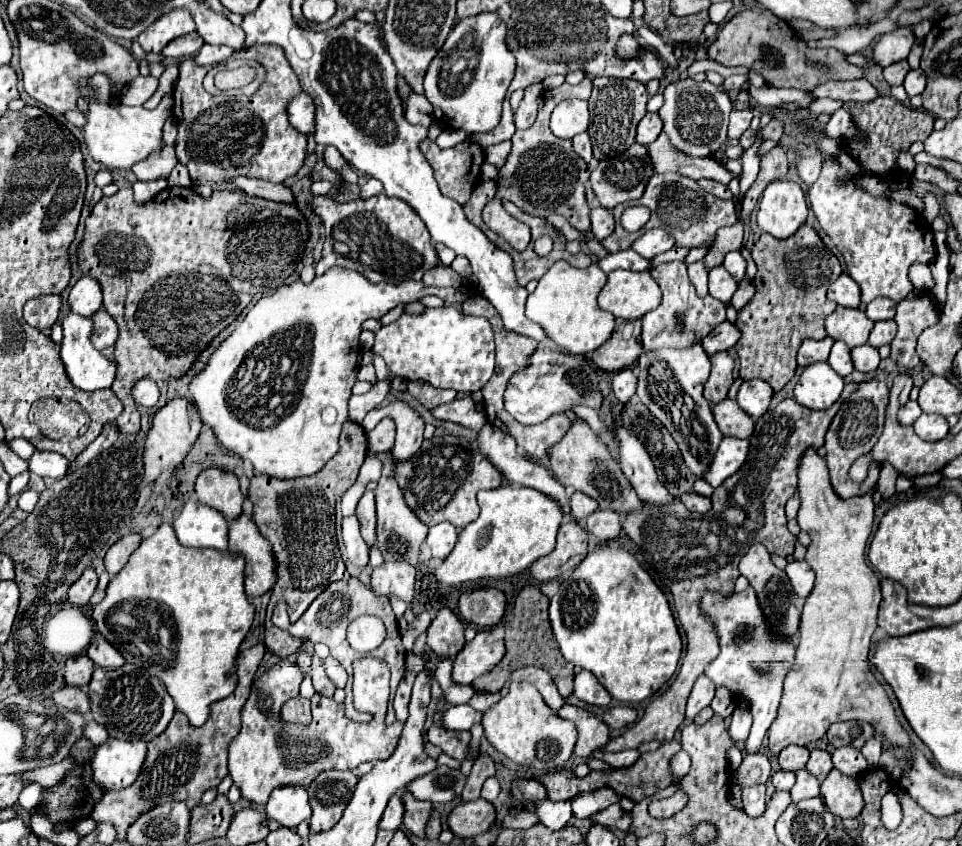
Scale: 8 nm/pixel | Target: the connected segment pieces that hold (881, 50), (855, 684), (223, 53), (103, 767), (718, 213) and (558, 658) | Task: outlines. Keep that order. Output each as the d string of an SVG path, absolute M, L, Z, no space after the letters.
M901 26L897 30L881 36L881 40L875 44L871 60L881 64L883 68L897 62L897 60L905 60L911 52L913 42L915 42L913 30L909 26Z
M807 448L799 458L797 478L797 494L801 498L797 522L811 536L805 560L817 578L801 612L795 664L787 672L779 712L767 732L769 750L779 754L789 744L809 746L821 740L833 722L863 720L875 728L881 742L889 742L889 746L883 746L879 768L887 774L899 768L901 776L905 776L911 762L897 758L893 752L897 748L909 750L911 740L899 724L885 688L873 676L869 662L881 602L879 578L865 562L865 544L873 528L875 504L871 494L865 494L861 502L837 496L829 482L825 460L813 448Z
M205 44L199 54L195 56L195 64L197 66L213 66L213 64L219 64L219 62L225 62L235 50L229 48L229 46L211 46L211 44Z
M109 738L103 742L93 758L93 780L103 790L121 790L137 778L141 762L145 760L145 742L125 742Z
M653 174L645 186L645 192L635 204L647 206L651 210L651 220L645 228L663 228L675 238L675 246L699 248L715 238L717 228L731 226L737 222L735 204L731 200L721 200L685 176L679 174Z
M525 584L521 588L521 592L515 600L513 618L509 622L505 622L507 654L489 674L477 678L471 684L475 688L475 692L499 692L515 670L525 668L525 666L537 666L537 668L545 668L551 674L551 678L557 684L563 698L571 696L571 692L573 692L573 674L575 674L573 664L569 664L559 652L559 646L553 638L551 624L549 624L549 618L547 618L547 606L549 606L549 598L545 594L541 594L541 590L537 586Z

